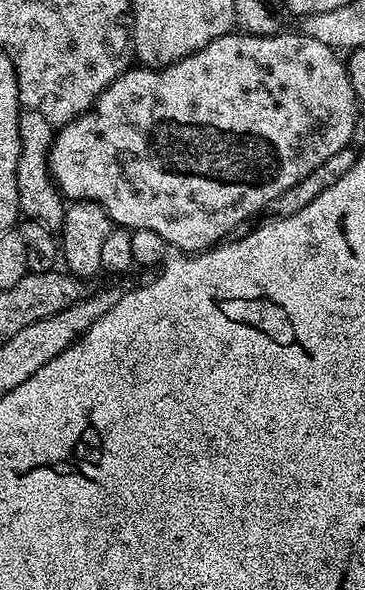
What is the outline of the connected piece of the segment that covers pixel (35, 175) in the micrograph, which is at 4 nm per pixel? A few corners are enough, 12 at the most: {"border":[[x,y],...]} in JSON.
{"border":[[19,111],[21,215],[61,229],[67,201],[50,177],[55,125]]}

